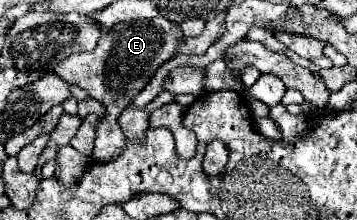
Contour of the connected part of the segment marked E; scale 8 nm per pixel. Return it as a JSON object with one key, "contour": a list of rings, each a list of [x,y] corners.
{"contour":[[[163,16],[145,20],[145,22],[121,22],[113,26],[113,30],[105,30],[101,34],[101,42],[93,52],[85,54],[71,54],[67,60],[63,60],[55,74],[59,74],[63,80],[77,84],[79,88],[85,88],[91,98],[103,100],[105,92],[109,90],[109,114],[99,124],[93,158],[99,162],[107,162],[109,158],[115,158],[123,146],[125,136],[121,130],[105,130],[107,126],[117,126],[119,114],[133,102],[133,98],[149,84],[155,70],[177,56],[177,46],[185,42],[185,36],[199,36],[205,28],[203,20],[185,20],[181,24],[173,24]]]}

